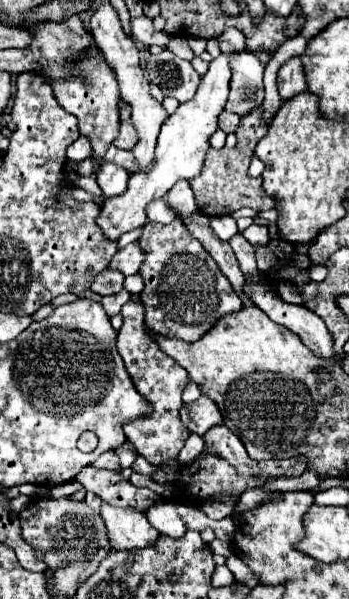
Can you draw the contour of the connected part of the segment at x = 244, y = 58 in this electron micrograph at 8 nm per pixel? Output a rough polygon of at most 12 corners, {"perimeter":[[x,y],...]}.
{"perimeter":[[230,43],[232,79],[226,109],[244,117],[264,99],[264,63]]}

